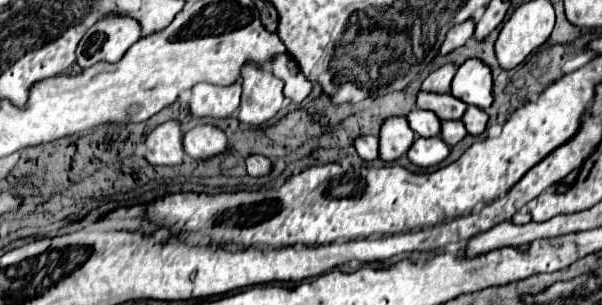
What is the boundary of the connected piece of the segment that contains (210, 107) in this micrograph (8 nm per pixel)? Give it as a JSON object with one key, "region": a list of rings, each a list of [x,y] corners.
{"region":[[[238,82],[234,86],[198,84],[192,88],[192,96],[188,102],[190,116],[194,120],[230,118],[236,112],[236,108],[240,106],[240,94],[242,94],[242,86]]]}

